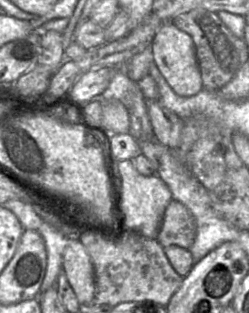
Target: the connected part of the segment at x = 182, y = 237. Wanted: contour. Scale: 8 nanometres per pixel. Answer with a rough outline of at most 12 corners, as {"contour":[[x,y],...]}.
{"contour":[[172,199],[156,241],[163,247],[189,250],[196,221]]}

